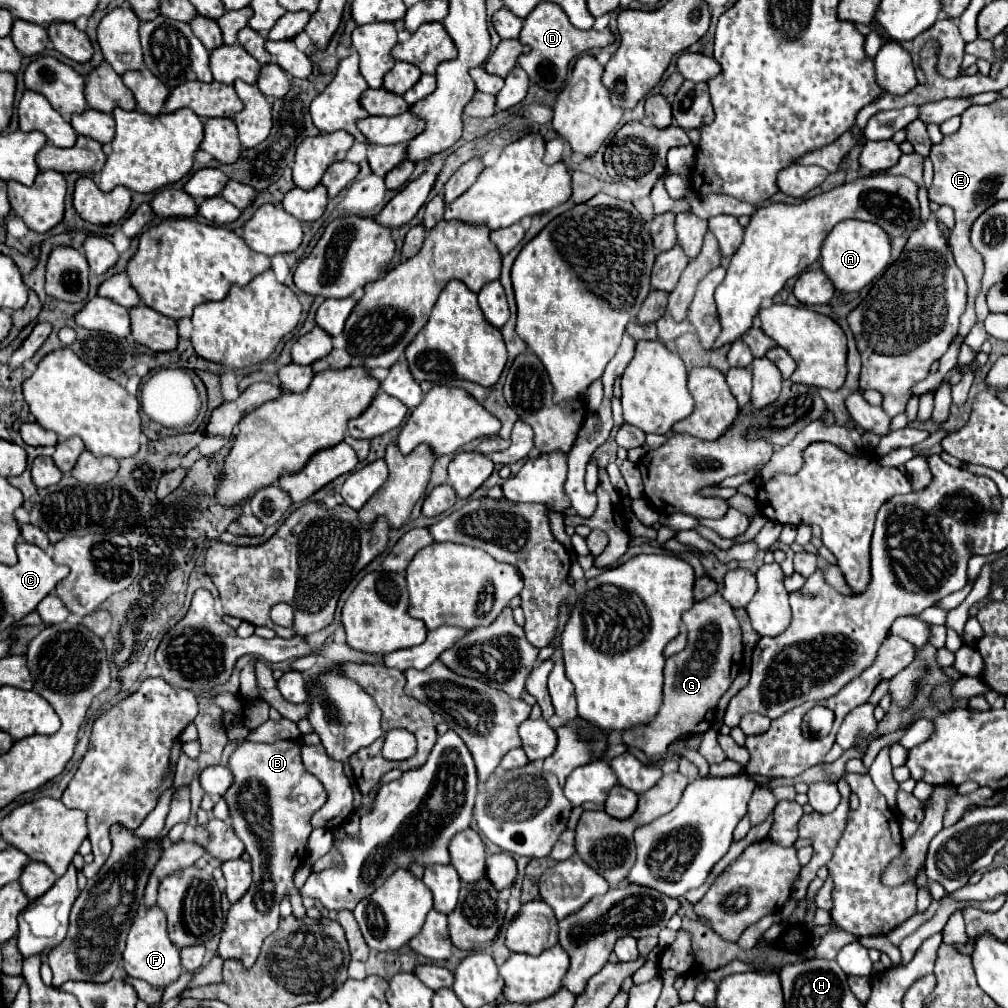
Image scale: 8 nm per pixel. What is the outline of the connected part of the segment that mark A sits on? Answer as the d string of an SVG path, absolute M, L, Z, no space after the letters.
M858 219L842 221L828 233L828 237L822 243L820 263L824 273L828 273L828 277L832 279L838 291L846 293L860 291L886 269L888 261L890 261L890 237L876 223L858 221Z

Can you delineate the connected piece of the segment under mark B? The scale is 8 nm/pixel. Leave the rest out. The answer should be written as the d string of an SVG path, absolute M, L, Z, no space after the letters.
M244 741L232 753L230 769L234 773L234 785L226 791L224 799L230 807L232 827L234 827L236 835L244 841L246 851L250 853L254 877L252 877L252 885L250 885L248 893L238 903L234 903L226 915L226 927L220 937L218 955L224 961L236 959L244 967L252 967L258 959L262 941L278 929L280 901L284 897L290 897L290 901L300 899L298 889L294 889L294 885L292 885L292 877L294 877L294 871L300 867L300 863L304 863L304 859L306 859L306 843L312 833L310 817L316 809L320 809L324 805L326 793L324 793L324 787L320 785L320 781L316 781L316 777L312 777L304 769L302 757L300 757L300 745L296 745L294 741L276 741L276 743Z

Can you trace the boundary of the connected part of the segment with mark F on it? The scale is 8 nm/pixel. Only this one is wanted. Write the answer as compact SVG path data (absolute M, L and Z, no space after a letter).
M154 905L146 907L142 915L136 915L132 921L132 927L126 937L126 949L124 949L124 969L130 977L148 981L150 985L166 987L174 983L180 977L180 949L168 939L166 929L166 913Z

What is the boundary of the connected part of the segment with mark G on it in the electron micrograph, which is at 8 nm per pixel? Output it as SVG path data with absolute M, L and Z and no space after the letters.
M714 593L712 597L694 603L692 609L684 613L682 621L688 627L688 645L680 653L666 659L660 713L648 725L640 725L640 729L628 729L628 733L622 733L626 745L642 749L648 757L664 753L666 747L678 739L688 739L708 731L720 697L742 671L744 653L740 625L722 593Z

